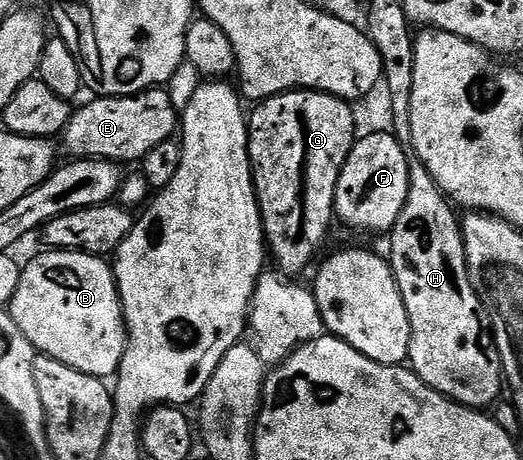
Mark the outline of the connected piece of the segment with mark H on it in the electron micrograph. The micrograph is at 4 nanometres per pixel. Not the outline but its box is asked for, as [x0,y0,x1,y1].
[388,156,504,411]

